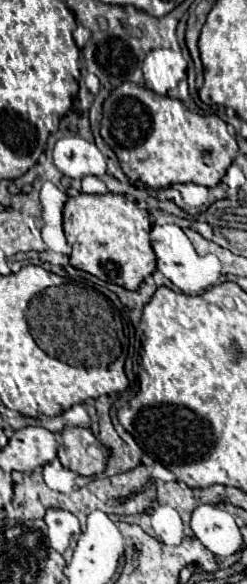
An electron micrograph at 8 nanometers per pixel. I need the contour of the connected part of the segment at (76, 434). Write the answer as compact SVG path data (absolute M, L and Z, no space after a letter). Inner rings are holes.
M67 427L63 429L61 437L63 437L63 447L67 451L67 457L69 457L71 471L85 477L93 477L105 471L109 455L89 429Z

